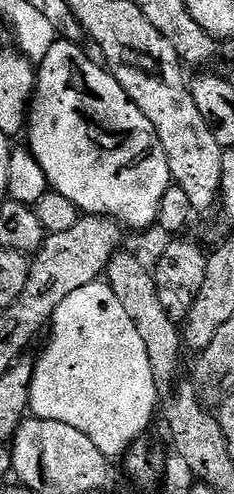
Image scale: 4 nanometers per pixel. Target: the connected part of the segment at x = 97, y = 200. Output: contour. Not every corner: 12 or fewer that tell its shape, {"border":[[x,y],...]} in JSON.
{"border":[[78,42],[37,67],[28,148],[83,215],[157,223],[148,116]]}

